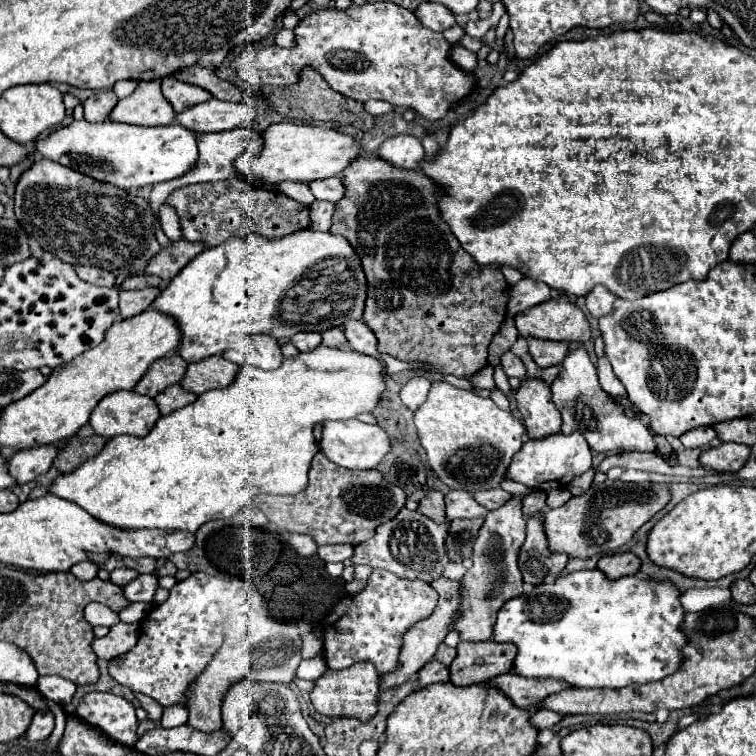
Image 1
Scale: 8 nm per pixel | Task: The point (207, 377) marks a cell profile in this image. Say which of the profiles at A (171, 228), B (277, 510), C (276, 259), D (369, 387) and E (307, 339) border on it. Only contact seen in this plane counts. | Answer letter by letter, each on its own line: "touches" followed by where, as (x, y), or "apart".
A: apart
B: apart
C: touches (204, 358)
D: touches (221, 387)
E: apart

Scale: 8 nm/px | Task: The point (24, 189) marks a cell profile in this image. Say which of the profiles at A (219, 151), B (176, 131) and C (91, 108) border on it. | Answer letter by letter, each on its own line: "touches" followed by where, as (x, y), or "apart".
A: touches (150, 207)
B: touches (87, 175)
C: apart

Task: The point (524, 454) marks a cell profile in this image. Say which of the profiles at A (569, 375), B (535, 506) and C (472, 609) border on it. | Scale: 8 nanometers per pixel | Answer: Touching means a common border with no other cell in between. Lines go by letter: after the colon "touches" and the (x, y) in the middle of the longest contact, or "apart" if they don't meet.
A: touches (580, 434)
B: touches (538, 489)
C: touches (519, 482)

